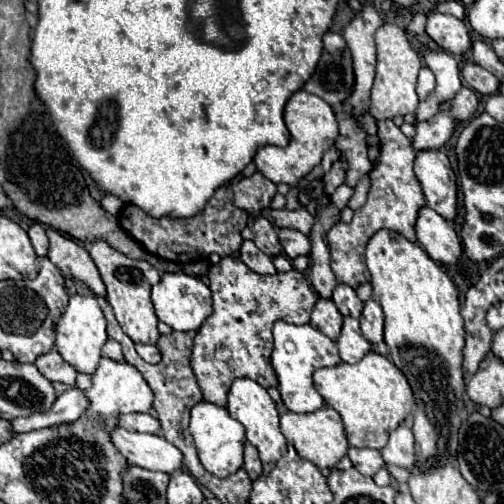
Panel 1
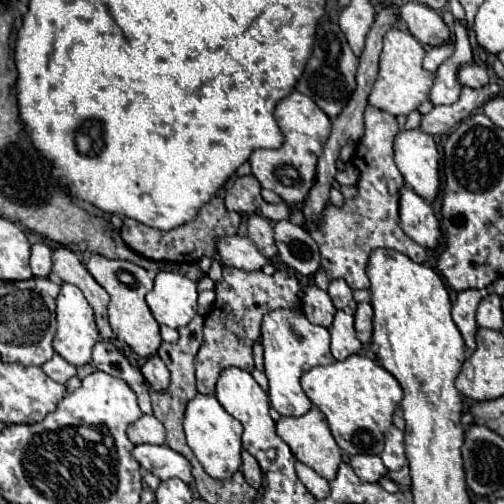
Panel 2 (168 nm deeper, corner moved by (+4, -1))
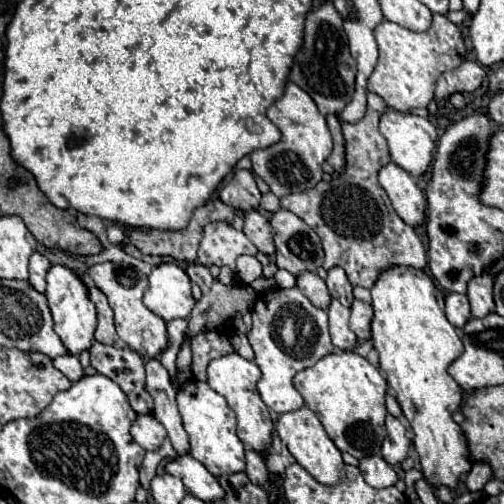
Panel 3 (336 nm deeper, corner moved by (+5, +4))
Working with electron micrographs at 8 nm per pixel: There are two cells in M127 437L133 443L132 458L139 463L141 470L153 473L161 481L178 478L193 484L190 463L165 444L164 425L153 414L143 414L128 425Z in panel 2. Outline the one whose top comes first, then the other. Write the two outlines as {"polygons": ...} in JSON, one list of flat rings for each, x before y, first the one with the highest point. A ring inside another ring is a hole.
{"polygons":[[[143,414,127,427,127,437,133,444,165,444,164,425,153,414]],[[133,444,131,455,139,463,141,470,153,473,161,481,178,478,189,485,193,484,191,465,188,460,166,444]]]}

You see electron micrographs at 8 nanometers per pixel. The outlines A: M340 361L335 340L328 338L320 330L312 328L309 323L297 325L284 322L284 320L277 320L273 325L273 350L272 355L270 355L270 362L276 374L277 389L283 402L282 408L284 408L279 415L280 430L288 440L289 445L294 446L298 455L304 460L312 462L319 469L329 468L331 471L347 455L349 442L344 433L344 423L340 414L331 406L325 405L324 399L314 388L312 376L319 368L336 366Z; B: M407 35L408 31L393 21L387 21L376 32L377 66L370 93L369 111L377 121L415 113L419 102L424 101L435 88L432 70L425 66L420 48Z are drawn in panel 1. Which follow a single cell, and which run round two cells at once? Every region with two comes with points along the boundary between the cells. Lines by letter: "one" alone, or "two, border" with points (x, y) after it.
A: two, border (325, 405), (308, 412), (284, 410)
B: two, border (424, 64), (419, 70), (416, 83), (416, 92), (420, 100)

